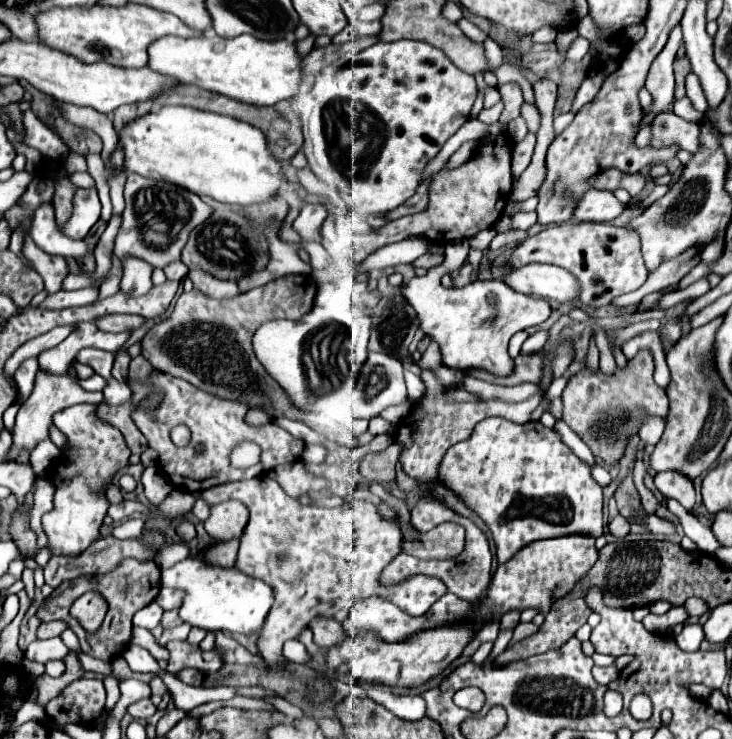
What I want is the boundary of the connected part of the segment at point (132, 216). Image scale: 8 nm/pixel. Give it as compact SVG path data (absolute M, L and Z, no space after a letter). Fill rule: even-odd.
M130 173L126 179L124 199L126 199L126 209L122 213L122 225L114 243L114 255L120 259L120 263L126 257L136 257L150 263L152 267L164 269L166 265L180 259L180 251L186 243L190 229L194 229L196 225L206 221L206 217L210 217L210 207L192 191L164 181L146 179L134 173ZM148 231L162 233L168 237L164 239L164 243L142 243L142 237Z

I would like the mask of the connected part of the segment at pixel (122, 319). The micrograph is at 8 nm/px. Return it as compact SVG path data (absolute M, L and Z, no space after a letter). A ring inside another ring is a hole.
M114 313L114 315L98 317L94 323L96 323L96 327L98 327L100 331L108 331L108 333L122 333L122 331L132 331L132 329L140 327L140 325L144 323L144 317Z

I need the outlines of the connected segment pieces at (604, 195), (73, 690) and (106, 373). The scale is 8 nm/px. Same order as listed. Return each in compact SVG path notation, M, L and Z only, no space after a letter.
M590 191L582 201L578 203L578 209L574 211L576 221L612 221L626 209L624 203L620 203L610 191Z
M79 679L66 687L60 697L48 703L48 715L54 723L92 723L104 709L106 691L101 680Z
M80 349L76 353L76 361L84 363L84 365L90 365L106 381L108 381L108 377L112 377L110 369L112 369L112 363L114 363L114 353L98 351L98 349Z

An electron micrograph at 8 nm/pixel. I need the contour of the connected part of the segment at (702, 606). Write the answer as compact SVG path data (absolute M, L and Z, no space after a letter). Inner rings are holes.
M690 597L690 599L686 599L684 609L686 609L688 615L702 615L702 613L708 611L708 605L698 597Z

